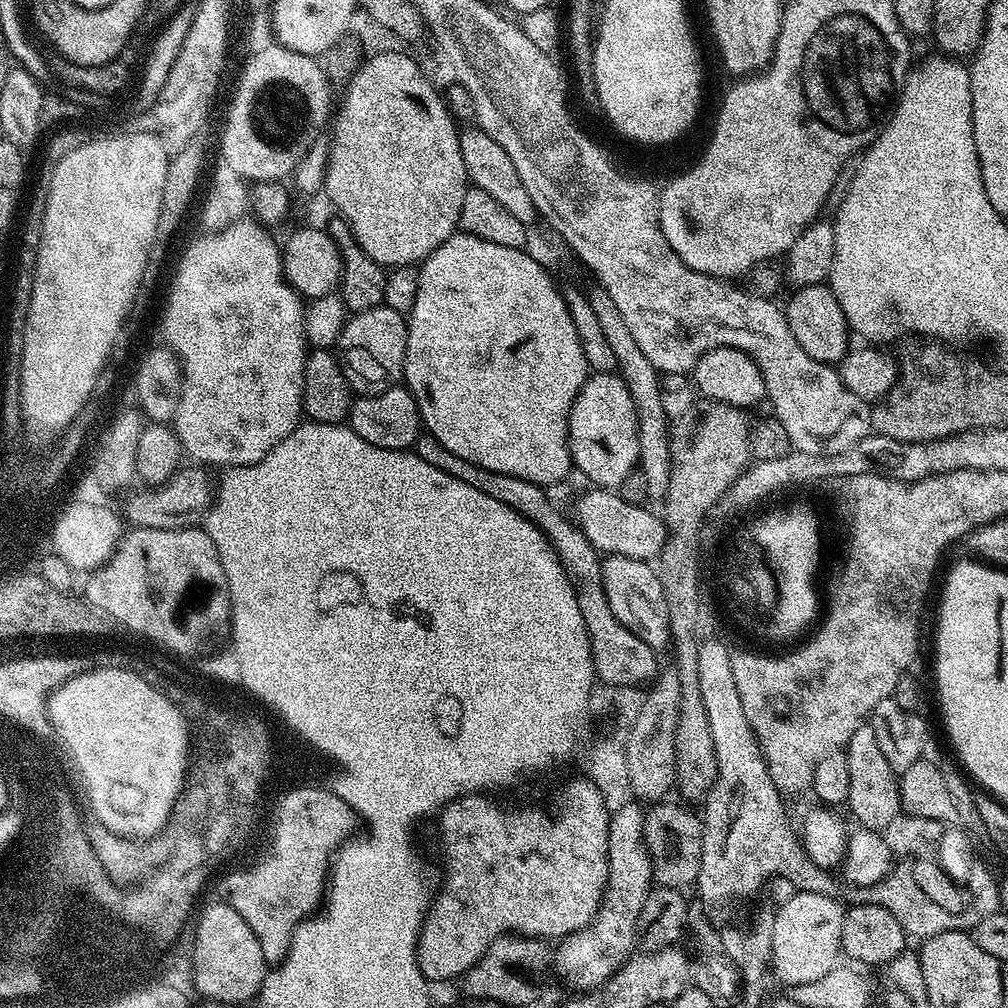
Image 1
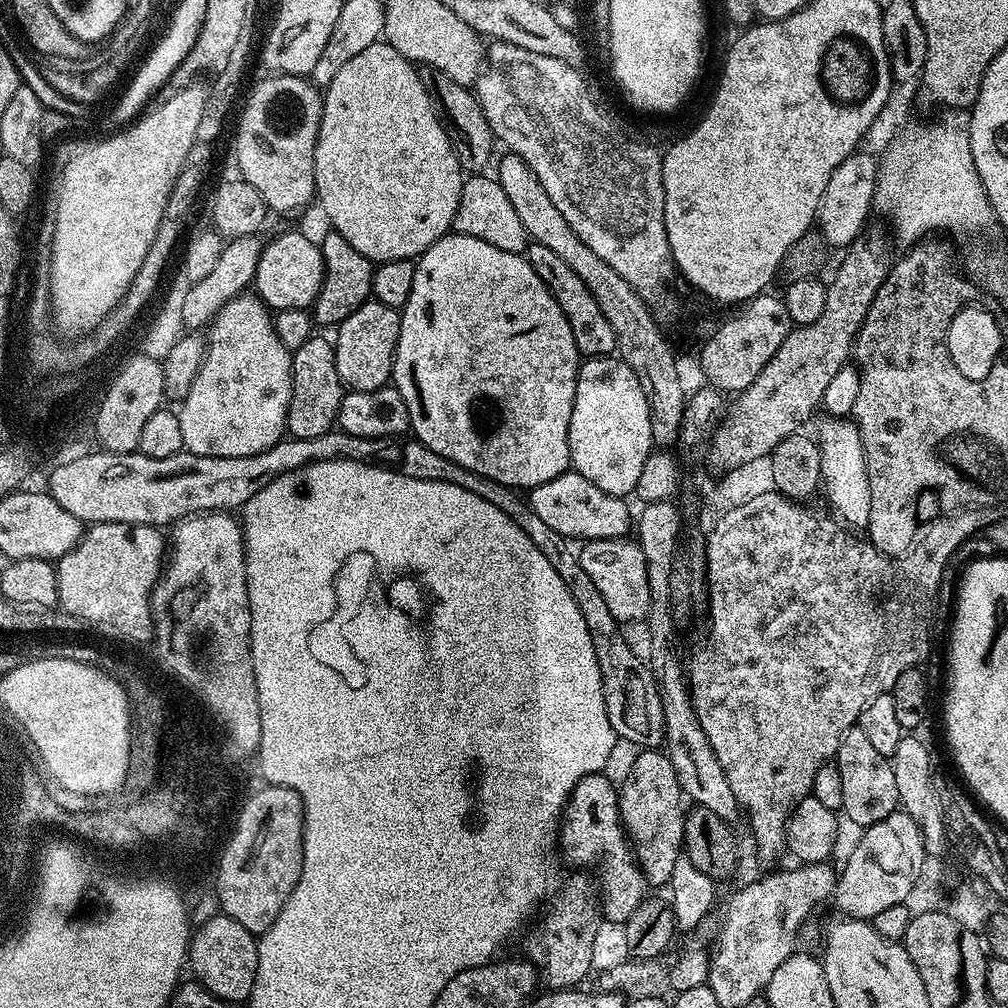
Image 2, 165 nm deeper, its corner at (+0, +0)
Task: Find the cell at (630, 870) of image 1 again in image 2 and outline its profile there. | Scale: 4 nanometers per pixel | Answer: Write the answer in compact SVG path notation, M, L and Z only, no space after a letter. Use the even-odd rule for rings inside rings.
M644 750L636 757L624 784L619 785L620 823L649 885L667 885L684 846L684 808L679 780L663 751Z

